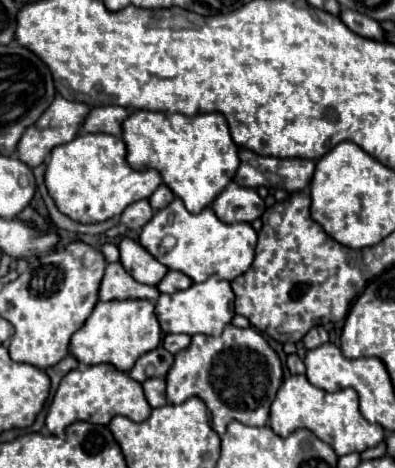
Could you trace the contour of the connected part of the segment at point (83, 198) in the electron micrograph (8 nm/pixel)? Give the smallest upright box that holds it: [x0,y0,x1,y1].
[44,133,162,223]

